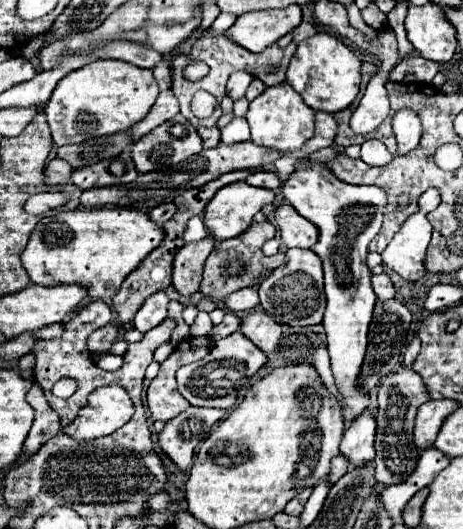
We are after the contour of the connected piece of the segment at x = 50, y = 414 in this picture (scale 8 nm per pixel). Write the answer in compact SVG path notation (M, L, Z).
M32 385L30 391L26 393L26 401L30 403L30 407L34 409L34 423L32 423L32 429L26 437L26 443L24 443L24 453L30 453L34 455L48 439L52 439L54 435L60 433L60 419L56 415L56 411L48 405L48 401L44 399L42 391L40 391L40 385Z

